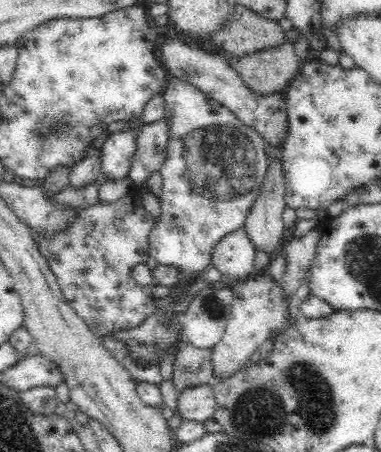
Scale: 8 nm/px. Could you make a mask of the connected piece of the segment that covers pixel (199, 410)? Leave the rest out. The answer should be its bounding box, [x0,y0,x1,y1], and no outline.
[175,385,216,422]

